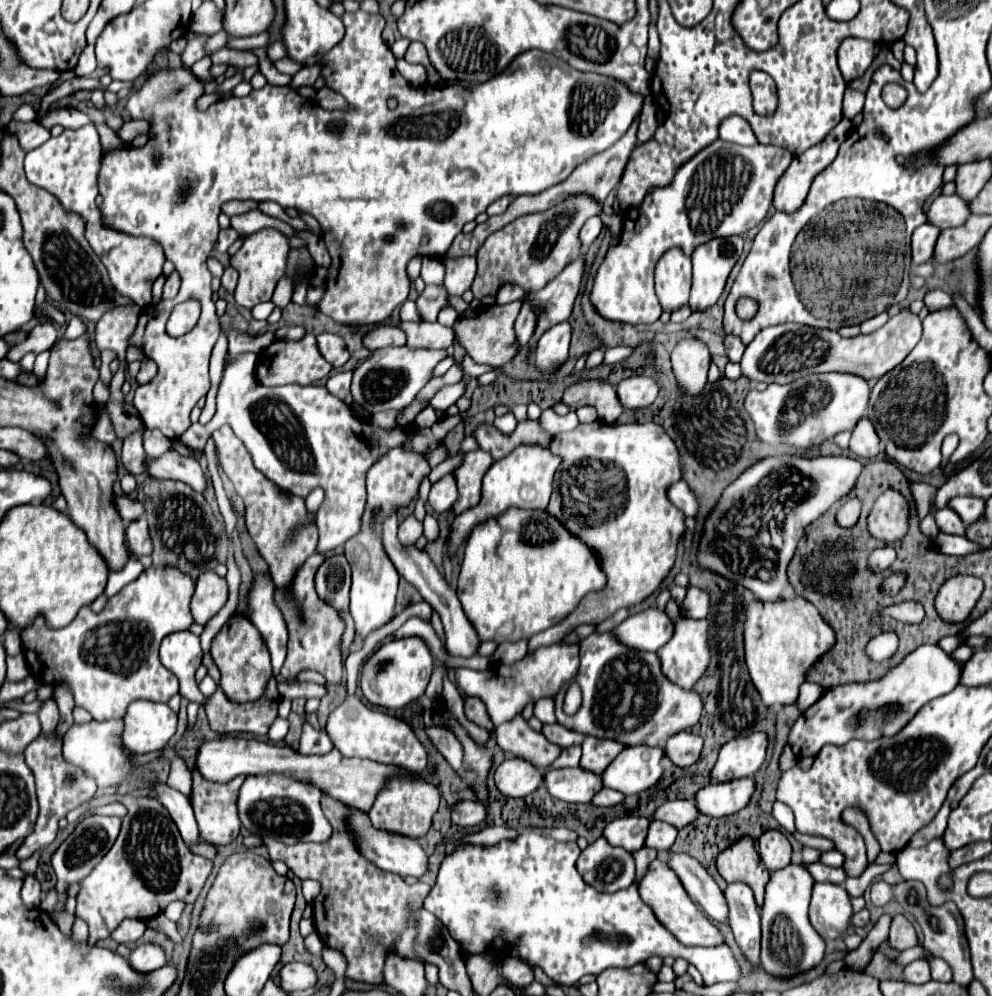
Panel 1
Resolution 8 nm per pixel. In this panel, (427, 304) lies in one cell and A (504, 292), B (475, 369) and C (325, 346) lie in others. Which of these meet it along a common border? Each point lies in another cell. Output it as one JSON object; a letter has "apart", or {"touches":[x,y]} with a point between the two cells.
{"A":"apart","B":"apart","C":"apart"}

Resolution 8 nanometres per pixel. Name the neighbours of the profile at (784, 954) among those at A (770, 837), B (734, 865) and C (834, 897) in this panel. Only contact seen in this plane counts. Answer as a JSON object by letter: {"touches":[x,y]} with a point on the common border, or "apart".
{"A":{"touches":[781,867]},"B":{"touches":[764,889]},"C":{"touches":[809,919]}}

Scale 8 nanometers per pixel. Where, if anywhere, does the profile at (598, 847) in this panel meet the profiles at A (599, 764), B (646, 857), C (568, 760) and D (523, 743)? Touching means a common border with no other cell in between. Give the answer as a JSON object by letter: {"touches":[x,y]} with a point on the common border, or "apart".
{"A":"apart","B":{"touches":[635,865]},"C":"apart","D":"apart"}

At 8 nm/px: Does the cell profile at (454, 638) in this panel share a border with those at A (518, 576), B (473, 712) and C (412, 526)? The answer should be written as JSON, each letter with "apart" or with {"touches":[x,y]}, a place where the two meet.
{"A":{"touches":[466,616]},"B":"apart","C":{"touches":[398,538]}}

